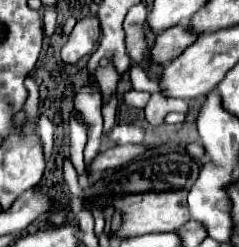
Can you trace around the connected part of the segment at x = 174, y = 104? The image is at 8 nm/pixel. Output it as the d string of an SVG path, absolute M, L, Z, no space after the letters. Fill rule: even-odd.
M153 93L144 108L146 120L153 126L162 124L164 117L170 112L189 111L189 105L180 98L165 98L159 93Z

